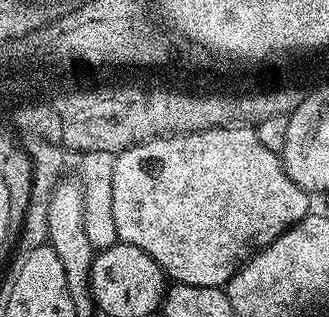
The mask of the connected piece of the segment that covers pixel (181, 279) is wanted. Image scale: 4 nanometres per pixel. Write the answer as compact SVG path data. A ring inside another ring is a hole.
M242 125L153 137L123 150L113 163L113 222L118 240L141 247L172 282L180 285L226 286L256 251L308 215L307 201L309 194L283 170L280 154L265 148L254 128Z

